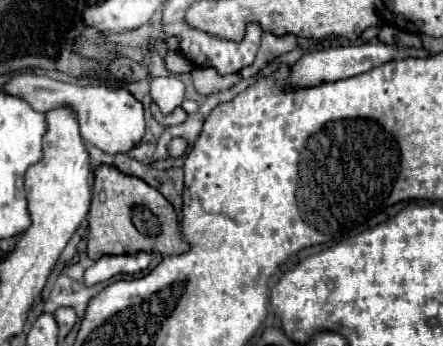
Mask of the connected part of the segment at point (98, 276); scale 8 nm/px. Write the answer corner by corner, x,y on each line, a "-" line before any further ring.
139,252
135,256
103,256
85,270
85,286
107,282
117,274
139,274
149,266
151,258
153,256
145,252

